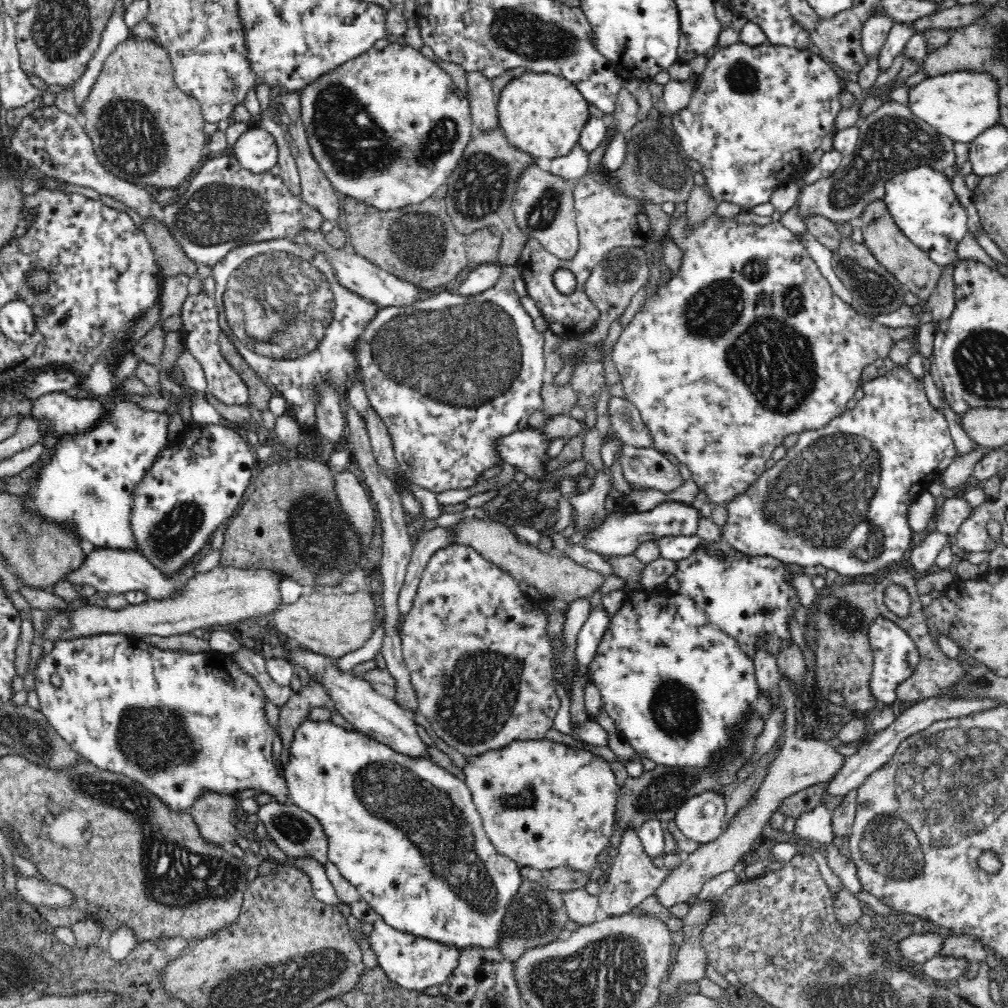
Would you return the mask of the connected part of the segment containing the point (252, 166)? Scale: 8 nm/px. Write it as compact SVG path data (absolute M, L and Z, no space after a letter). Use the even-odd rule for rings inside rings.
M250 125L232 146L242 167L254 174L270 172L278 162L278 141L272 133Z

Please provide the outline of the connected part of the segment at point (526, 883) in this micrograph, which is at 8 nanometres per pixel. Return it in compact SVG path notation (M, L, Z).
M522 879L518 892L506 905L506 914L502 917L495 948L508 962L514 963L518 958L522 958L522 954L526 954L526 950L556 942L570 921L570 915L558 888L548 891L540 883Z

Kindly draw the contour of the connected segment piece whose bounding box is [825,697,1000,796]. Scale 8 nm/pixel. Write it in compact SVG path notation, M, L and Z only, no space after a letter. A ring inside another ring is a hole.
M932 697L930 699L918 701L910 709L902 713L893 724L890 724L885 730L877 732L874 736L865 741L864 746L852 756L845 758L842 768L834 776L833 780L827 784L825 791L830 795L844 796L849 794L852 790L857 789L875 772L876 769L882 768L884 763L896 755L900 744L911 735L927 730L934 722L950 719L960 718L962 716L973 714L974 712L982 712L982 710L990 710L996 704L993 700L963 700L963 698L956 698L956 700L943 700L943 698Z

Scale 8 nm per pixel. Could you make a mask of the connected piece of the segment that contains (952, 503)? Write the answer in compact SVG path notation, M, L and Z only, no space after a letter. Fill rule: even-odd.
M961 495L956 498L940 501L940 508L936 508L934 516L934 530L940 534L953 535L972 512Z

